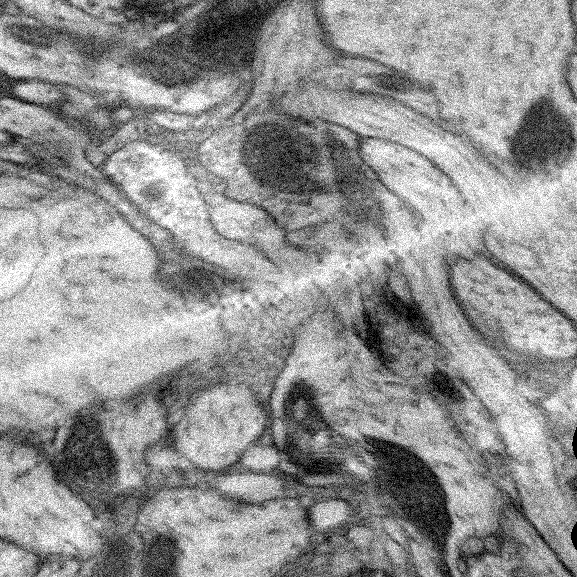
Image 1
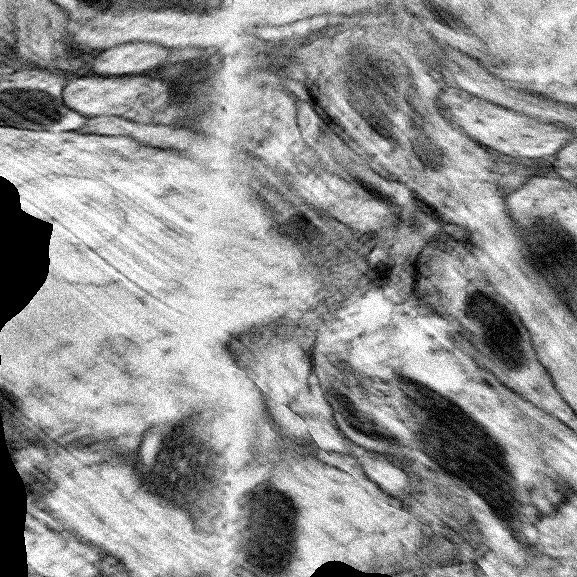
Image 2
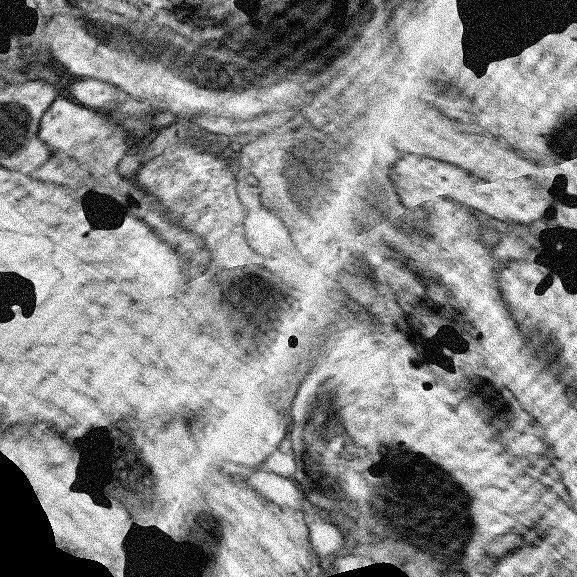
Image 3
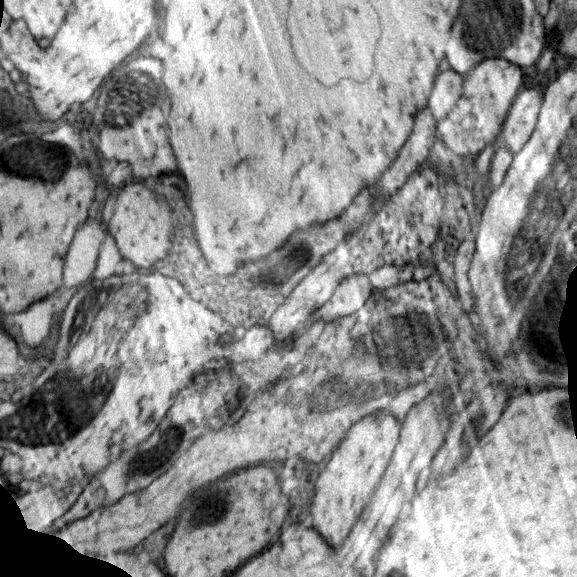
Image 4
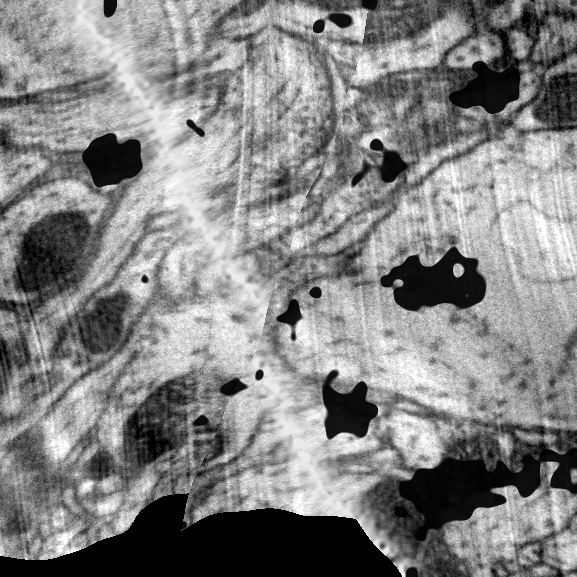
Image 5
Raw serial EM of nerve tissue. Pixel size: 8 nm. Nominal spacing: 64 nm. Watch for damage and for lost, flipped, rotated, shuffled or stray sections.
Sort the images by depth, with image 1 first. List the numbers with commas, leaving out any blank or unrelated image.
1, 3, 4, 2, 5

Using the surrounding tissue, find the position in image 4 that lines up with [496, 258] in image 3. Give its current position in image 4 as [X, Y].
[283, 470]

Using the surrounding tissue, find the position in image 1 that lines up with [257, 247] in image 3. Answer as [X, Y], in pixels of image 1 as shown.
[231, 234]

